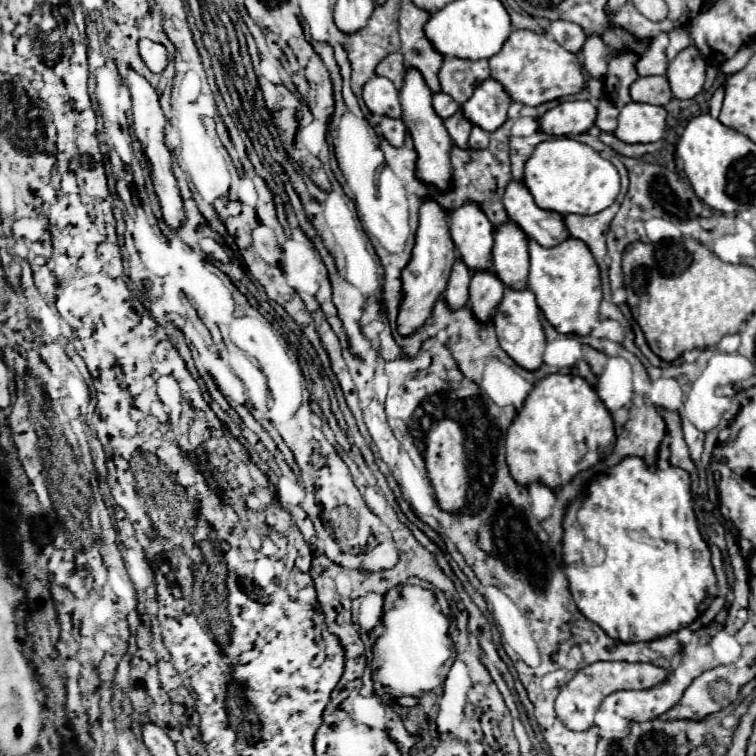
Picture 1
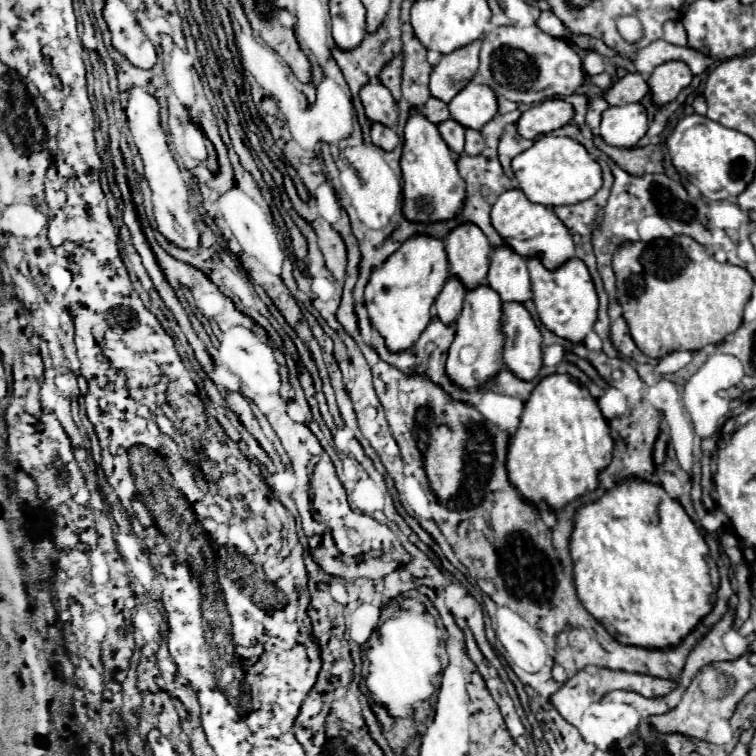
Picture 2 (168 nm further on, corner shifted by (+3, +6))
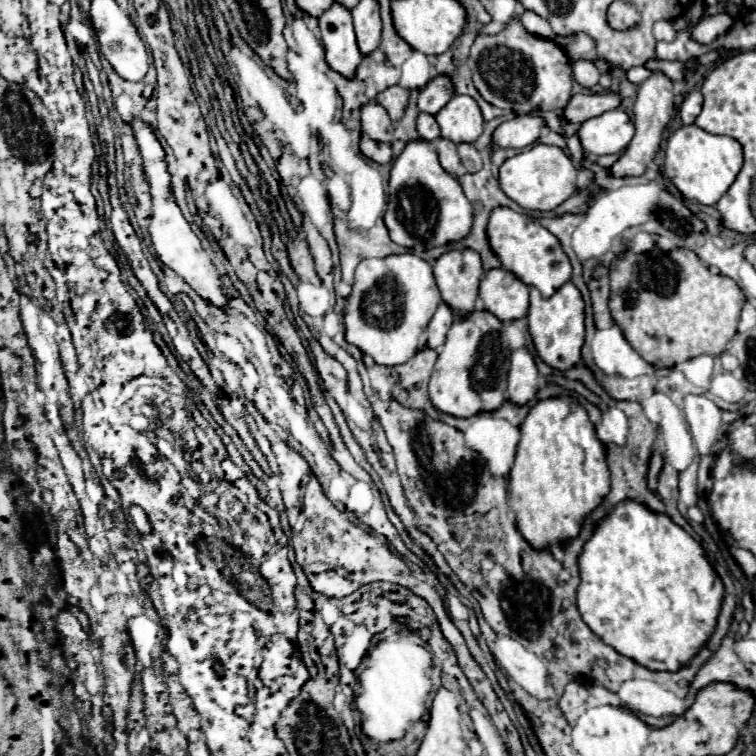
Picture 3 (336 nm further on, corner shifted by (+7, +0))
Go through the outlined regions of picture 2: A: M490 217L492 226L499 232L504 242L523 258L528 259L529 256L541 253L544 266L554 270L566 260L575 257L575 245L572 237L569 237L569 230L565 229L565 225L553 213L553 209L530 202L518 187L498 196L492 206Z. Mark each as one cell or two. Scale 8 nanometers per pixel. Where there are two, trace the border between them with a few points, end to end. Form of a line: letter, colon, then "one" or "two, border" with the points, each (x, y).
A: one

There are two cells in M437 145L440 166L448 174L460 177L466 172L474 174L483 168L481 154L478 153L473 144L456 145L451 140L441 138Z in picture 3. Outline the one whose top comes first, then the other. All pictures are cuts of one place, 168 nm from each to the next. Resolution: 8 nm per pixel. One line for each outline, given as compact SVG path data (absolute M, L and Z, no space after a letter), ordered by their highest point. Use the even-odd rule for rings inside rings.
M445 138L439 139L437 145L440 166L444 168L445 172L452 174L452 176L455 177L460 177L466 174L466 168L461 164L458 156L457 145Z
M462 143L457 145L457 152L461 164L463 164L466 171L470 174L474 174L483 168L481 154L479 154L478 150L474 148L473 144Z

